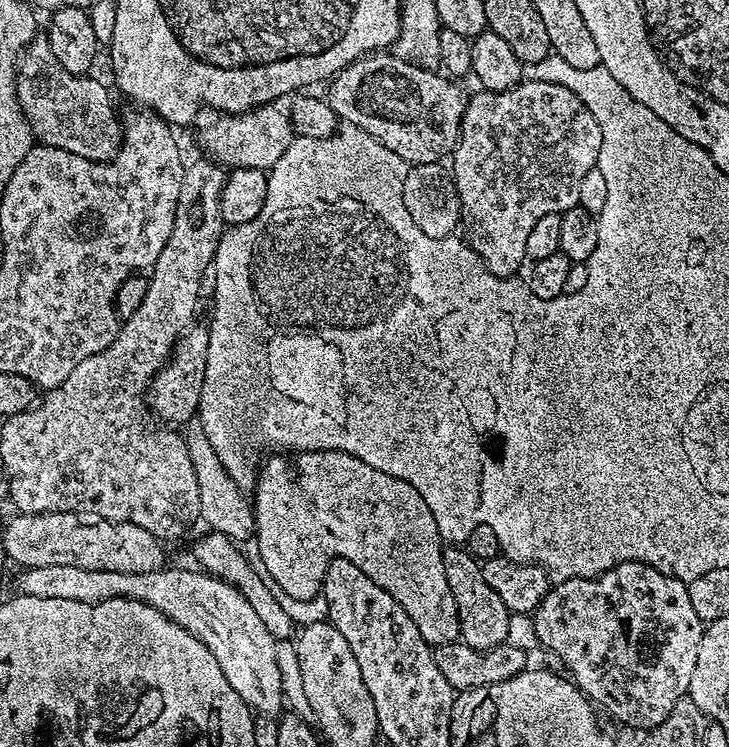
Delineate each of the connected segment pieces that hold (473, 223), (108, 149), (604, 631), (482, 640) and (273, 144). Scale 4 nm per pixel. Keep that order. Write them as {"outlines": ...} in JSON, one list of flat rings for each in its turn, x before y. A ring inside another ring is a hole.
{"outlines":[[[528,78,518,86,501,92,476,90,473,96,471,93,467,97,467,102,468,106,464,111,460,140,450,153,450,159,452,159,450,171,460,199,462,228,463,231,468,231,466,233,468,243,480,255,488,269,495,276,512,278,519,273,516,271,523,264,526,264,526,238,529,236,531,228,538,222,538,218,546,218,546,214,554,214,555,212,562,213,579,205,578,190,582,186,582,178,586,178,586,174,590,174,590,170,595,168,598,162,598,150,602,150,602,126,598,126,594,114,590,114,590,110,586,110,586,106,578,98,578,94,574,94,566,86,555,84,550,78,544,78,544,80,531,80,531,78]],[[37,38,18,61,16,93,33,137,49,148,70,150,91,160,110,160,120,150,122,120,112,109,112,96,100,80,66,70,54,56,47,39]],[[622,562,618,566,606,570,600,576,593,576,590,580,574,578,573,580,561,580,553,583,542,598,542,602,536,607,531,620,532,628,536,631,541,646,549,648,568,667,569,673,567,672,567,675,572,683,588,697,597,709,603,710,605,708,618,723,625,724,628,728,644,728,643,730,651,730,658,727,662,722,666,722,670,710,674,710,676,703,688,696,690,678,694,678,694,666,698,666,698,646,702,646,706,627,704,621,700,620,698,613,694,611,694,605,690,603,687,583,673,576,662,574,662,570,642,562],[604,592,620,593,613,598,612,604,604,604]],[[463,546,444,548,444,569,446,582,450,586,450,594,454,594,454,606,458,606,458,622,460,623,460,639,466,646,474,646,474,650,482,652,497,648,499,644,509,643,508,627,513,617,506,610,506,602,498,598,498,593,482,578,481,561,474,559]],[[270,103,239,114,221,115,220,124,210,125,200,136,208,151,205,153,217,164,229,169,272,168,294,139,291,119,285,113,283,116,276,107,275,103]]]}

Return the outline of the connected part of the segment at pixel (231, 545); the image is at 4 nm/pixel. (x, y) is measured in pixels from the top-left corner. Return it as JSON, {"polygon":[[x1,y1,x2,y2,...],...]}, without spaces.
{"polygon":[[210,530,208,534,195,542,194,556,198,562,196,564,204,572,229,583,246,596,259,619,263,621,266,630,275,640,289,640,295,635,296,625,286,610,283,610,279,595,273,590,269,581,259,572,259,569,253,567,249,560,245,558,243,549,231,538,215,530]]}

